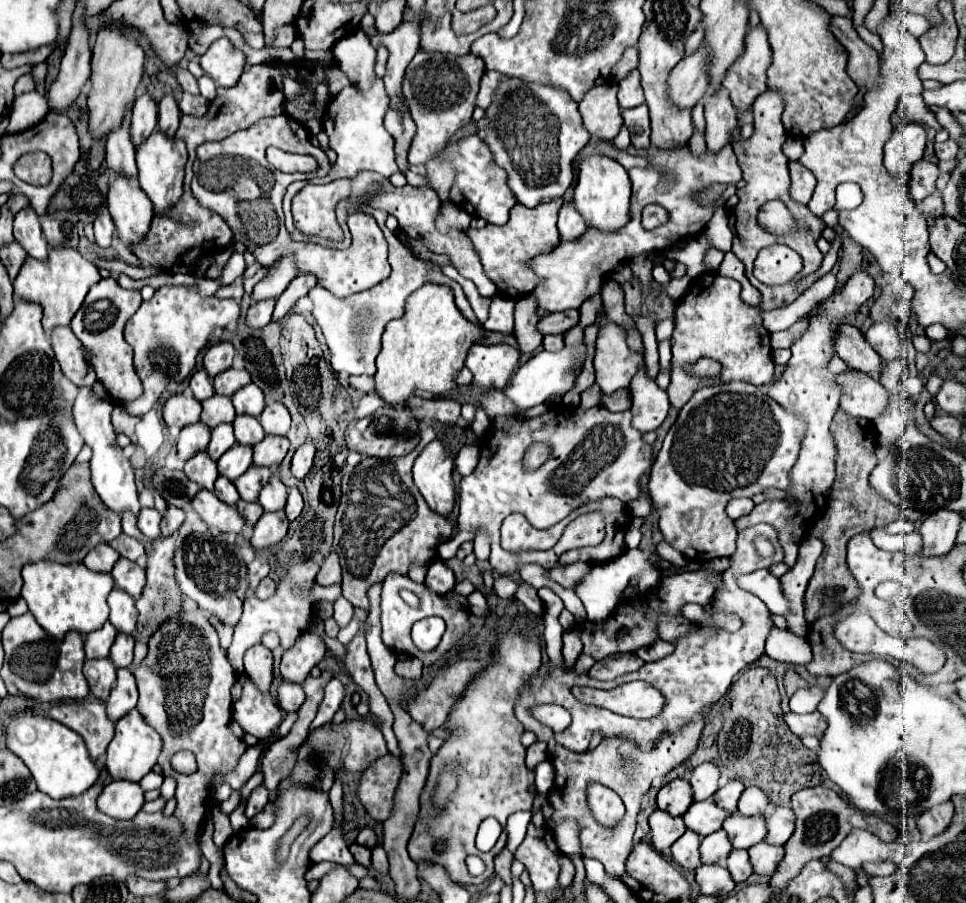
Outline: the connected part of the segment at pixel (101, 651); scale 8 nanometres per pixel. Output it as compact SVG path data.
M106 623L102 629L88 633L84 637L84 653L86 659L104 659L110 653L110 647L116 639L116 631L110 623Z

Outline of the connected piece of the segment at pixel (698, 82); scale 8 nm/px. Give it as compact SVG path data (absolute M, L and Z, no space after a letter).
M698 49L670 71L670 103L692 109L708 89L706 49Z

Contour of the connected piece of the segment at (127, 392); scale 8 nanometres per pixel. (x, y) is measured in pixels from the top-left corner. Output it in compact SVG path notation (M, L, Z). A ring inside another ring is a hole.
M108 277L88 291L82 307L70 323L74 335L90 353L90 365L96 371L98 381L106 387L110 401L116 405L124 405L142 395L142 381L132 367L132 347L122 337L126 321L136 313L140 303L142 297L138 289L122 289L114 277Z

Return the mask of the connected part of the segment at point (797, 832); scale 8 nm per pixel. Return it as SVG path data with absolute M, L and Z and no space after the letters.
M822 785L796 791L792 795L792 799L790 799L790 807L792 807L792 811L796 815L796 829L794 829L794 835L784 845L784 853L786 855L784 855L784 859L778 865L778 871L770 877L770 887L786 887L786 883L800 873L804 863L808 863L810 859L828 857L832 853L832 849L838 847L842 843L842 839L854 827L866 829L866 831L874 833L876 837L880 837L886 843L898 839L896 827L892 827L890 823L882 821L878 815L866 815L866 813L858 811L856 807L852 807L850 803L840 799L832 789L822 787Z

